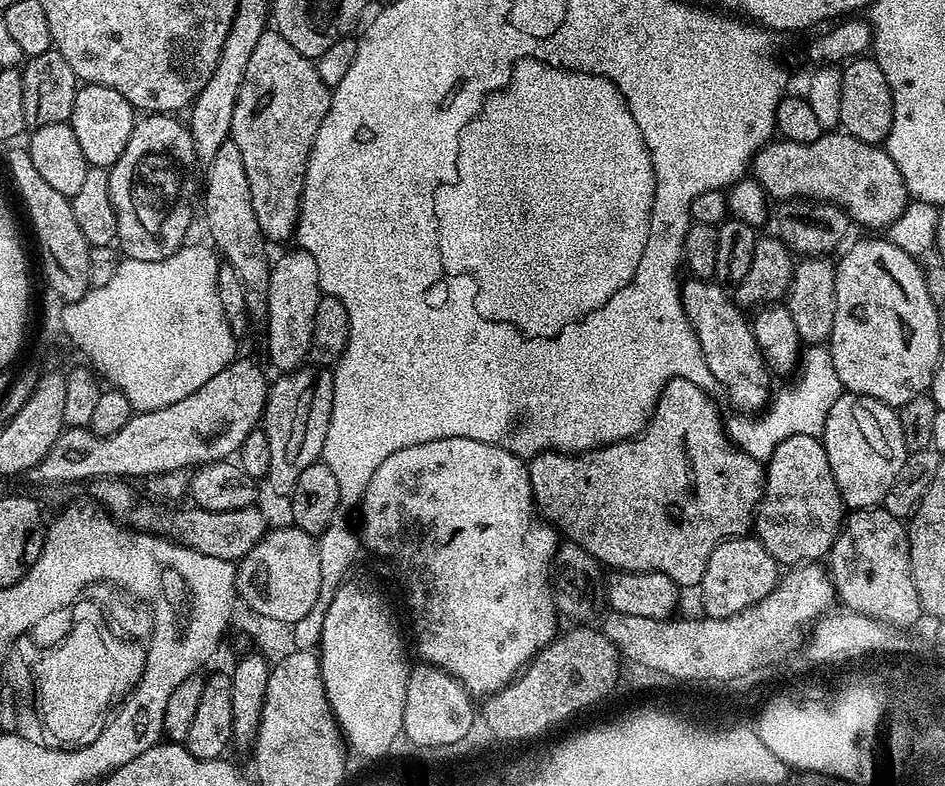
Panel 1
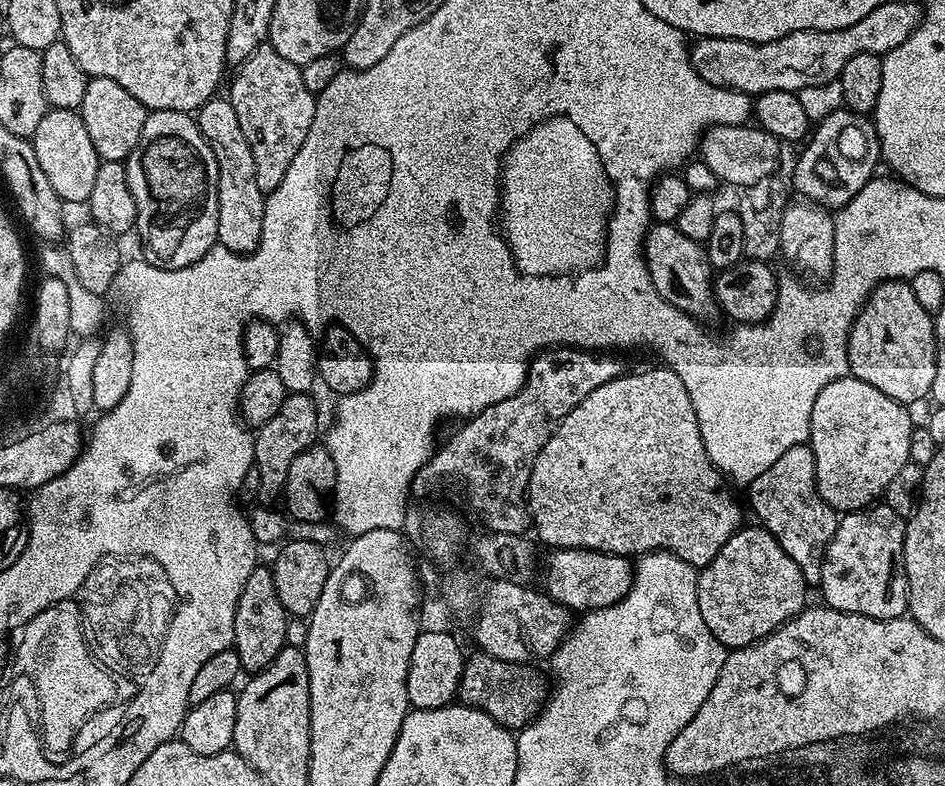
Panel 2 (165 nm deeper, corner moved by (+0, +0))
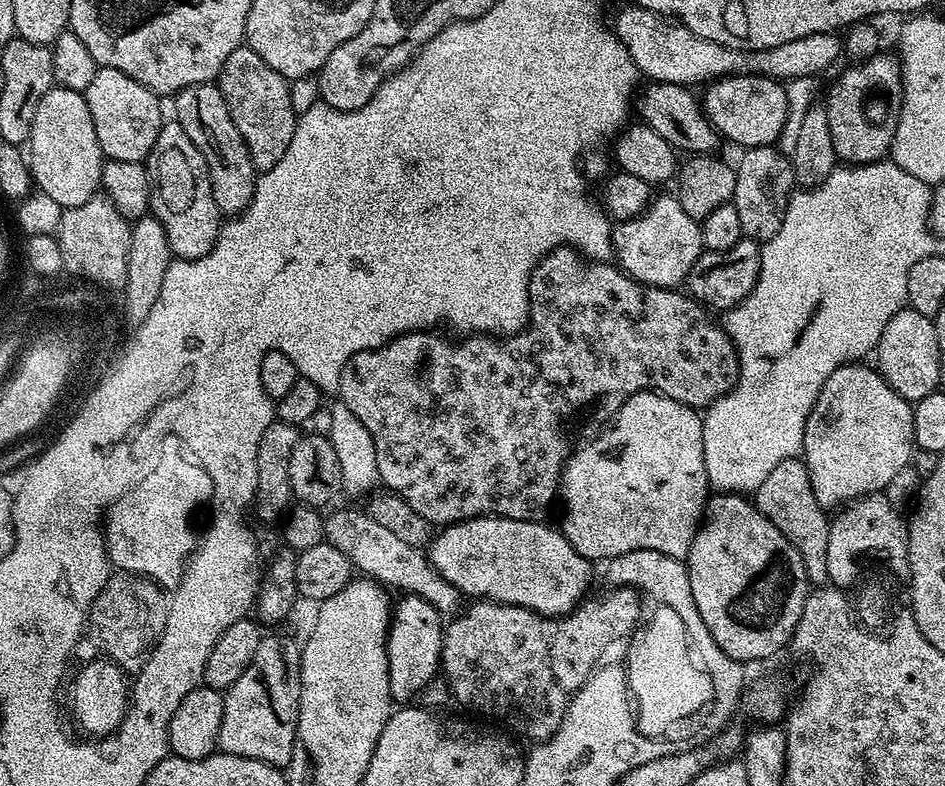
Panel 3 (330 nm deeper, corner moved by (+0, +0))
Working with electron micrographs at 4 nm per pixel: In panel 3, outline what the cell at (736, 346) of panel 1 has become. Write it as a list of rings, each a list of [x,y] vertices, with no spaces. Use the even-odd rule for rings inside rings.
[[[657,195],[648,209],[634,220],[621,220],[612,230],[614,260],[641,284],[655,288],[679,289],[690,274],[690,266],[706,251],[700,221],[690,218],[675,195]]]

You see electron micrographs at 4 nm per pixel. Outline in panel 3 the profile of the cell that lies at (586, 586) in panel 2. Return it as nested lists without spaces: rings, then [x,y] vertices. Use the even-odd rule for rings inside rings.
[[[479,516],[441,527],[427,545],[426,555],[432,568],[465,597],[529,608],[539,616],[565,616],[589,595],[593,565],[570,546],[559,527],[550,525],[535,520]]]

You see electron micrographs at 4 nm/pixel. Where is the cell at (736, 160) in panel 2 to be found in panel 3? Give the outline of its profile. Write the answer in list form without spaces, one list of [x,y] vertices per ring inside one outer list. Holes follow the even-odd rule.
[[[648,82],[638,92],[639,119],[650,126],[674,149],[684,154],[712,154],[722,144],[722,137],[716,127],[704,115],[701,101],[691,87],[683,84],[658,84]]]

